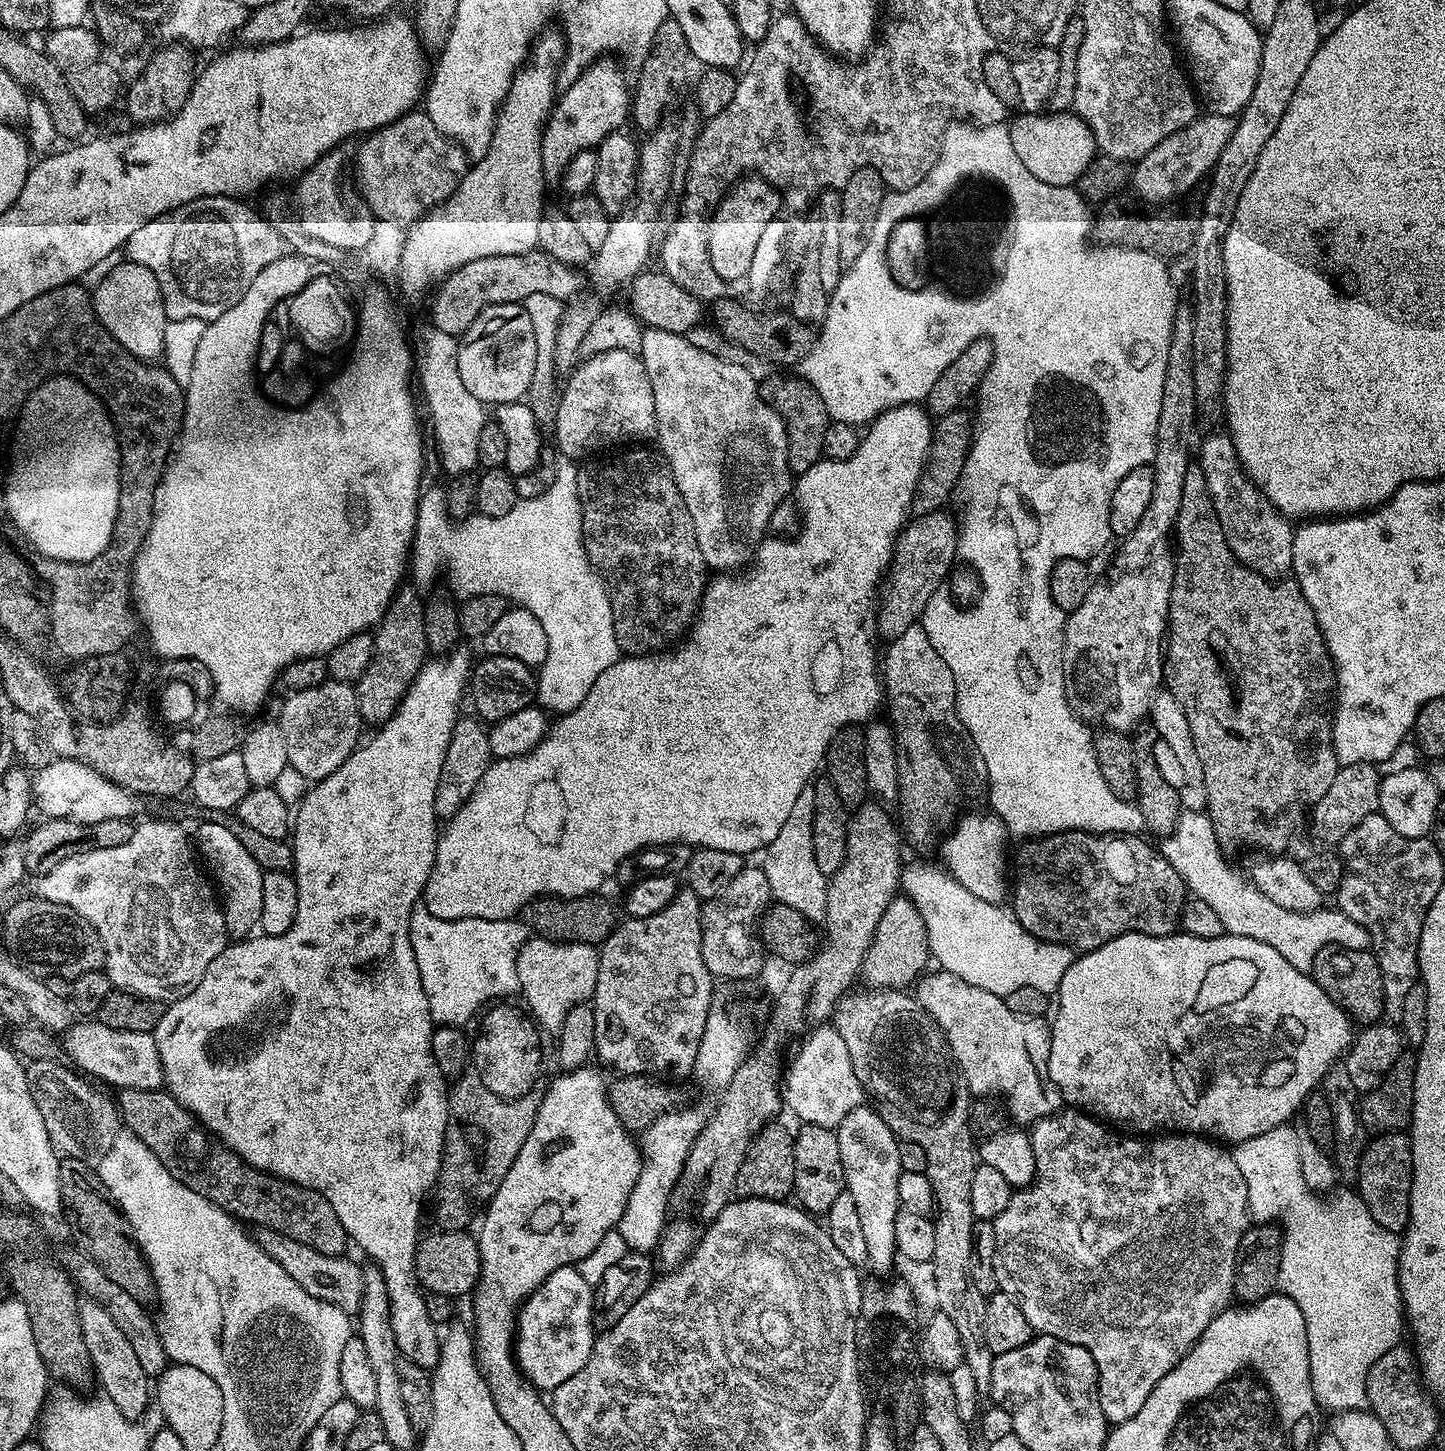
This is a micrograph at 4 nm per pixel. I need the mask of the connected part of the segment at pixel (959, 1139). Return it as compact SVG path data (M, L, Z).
M857 990L849 991L836 1003L836 1009L832 1012L830 1021L831 1027L836 1029L838 1034L842 1034L842 1042L846 1042L846 1050L850 1053L850 1066L854 1066L854 1074L858 1074L858 1082L864 1087L865 1093L869 1097L872 1096L877 1100L878 1111L884 1120L890 1126L890 1130L900 1140L909 1140L910 1142L918 1142L918 1146L922 1146L923 1152L926 1154L926 1175L930 1186L932 1187L932 1199L934 1201L934 1258L930 1261L930 1269L932 1268L932 1284L936 1287L936 1300L939 1311L946 1314L946 1318L950 1318L950 1322L954 1322L954 1330L958 1330L958 1334L962 1338L962 1346L964 1347L964 1362L963 1364L970 1370L970 1374L974 1374L974 1382L976 1383L977 1393L984 1394L989 1391L988 1383L990 1382L990 1370L992 1369L992 1352L986 1346L986 1338L984 1337L984 1315L986 1314L986 1298L978 1290L978 1286L974 1286L974 1278L972 1277L972 1245L974 1237L972 1234L972 1226L974 1217L970 1210L970 1182L974 1179L974 1170L978 1163L978 1148L974 1143L974 1133L970 1127L970 1093L964 1078L960 1074L959 1068L956 1067L956 1060L952 1057L952 1051L948 1048L948 1043L944 1041L944 1036L940 1033L940 1027L932 1020L918 1001L915 995L909 994L904 990L863 990L864 992L856 992Z

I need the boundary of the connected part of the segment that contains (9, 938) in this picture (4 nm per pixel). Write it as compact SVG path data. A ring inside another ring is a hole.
M31 899L10 905L4 916L7 951L28 971L41 978L61 976L71 982L82 974L101 971L104 967L104 947L94 925L70 910L70 906Z

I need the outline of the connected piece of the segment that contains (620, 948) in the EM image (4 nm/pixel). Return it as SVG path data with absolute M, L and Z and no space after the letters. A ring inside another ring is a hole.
M684 886L679 889L674 898L674 902L670 902L670 906L666 906L664 910L658 910L658 914L650 914L650 918L638 918L637 920L628 918L624 921L617 923L616 929L612 931L605 938L603 944L599 945L598 951L600 953L600 961L598 962L598 982L596 983L596 989L592 995L590 1001L592 1009L594 1010L594 1038L592 1043L594 1045L594 1056L595 1059L600 1059L602 1063L605 1064L608 1068L613 1068L613 1073L622 1075L622 1076L642 1076L645 1074L664 1074L660 1072L677 1072L680 1076L689 1076L693 1075L694 1069L696 1067L696 1059L698 1058L698 1046L700 1045L700 1039L704 1037L704 1031L706 1030L706 1024L708 1016L714 1011L714 1005L712 1005L712 984L714 984L714 978L710 974L710 970L706 970L706 962L702 962L702 928L700 926L700 909L702 907L702 901L700 897L692 893L692 889Z

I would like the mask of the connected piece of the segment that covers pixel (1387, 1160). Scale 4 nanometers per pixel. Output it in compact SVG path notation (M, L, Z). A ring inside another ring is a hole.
M1403 1131L1381 1132L1373 1135L1360 1155L1360 1169L1354 1183L1360 1201L1370 1210L1370 1218L1378 1226L1397 1234L1403 1233L1410 1218L1410 1186L1412 1185L1412 1141Z

